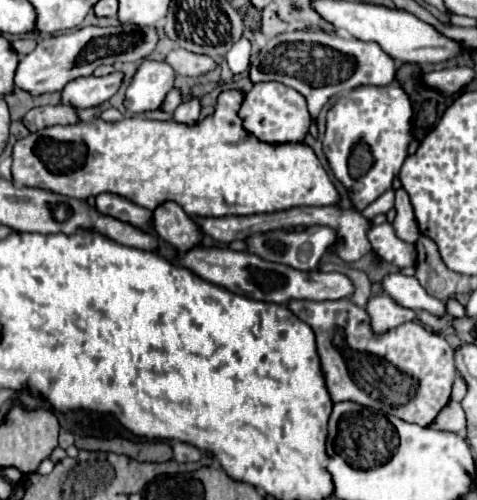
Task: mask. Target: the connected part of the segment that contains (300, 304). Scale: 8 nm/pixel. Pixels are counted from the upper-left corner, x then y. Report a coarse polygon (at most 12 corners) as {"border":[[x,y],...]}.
{"border":[[290,300],[334,402],[430,426],[456,376],[420,322],[364,308]]}

